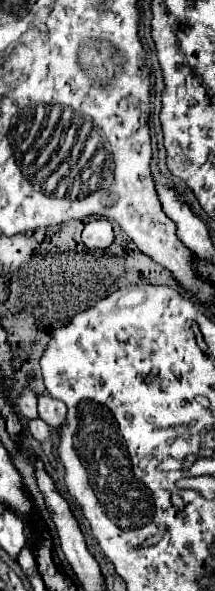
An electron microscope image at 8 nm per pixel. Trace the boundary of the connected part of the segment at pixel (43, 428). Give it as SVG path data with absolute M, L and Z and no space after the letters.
M34 419L28 423L30 425L30 433L34 435L34 439L38 439L40 443L44 443L50 437L50 427L42 421L42 419Z

